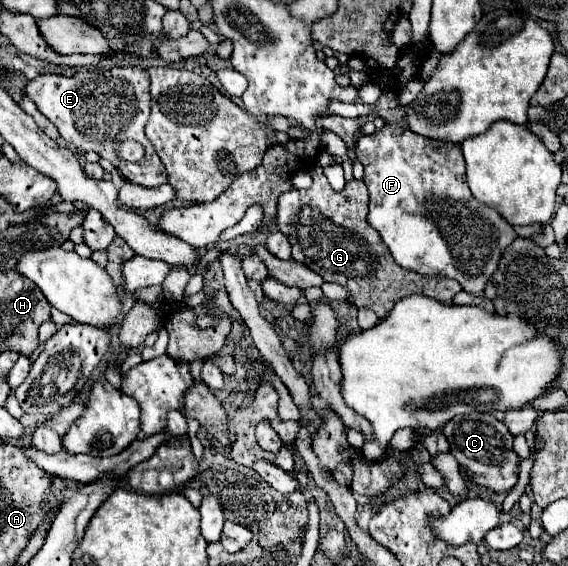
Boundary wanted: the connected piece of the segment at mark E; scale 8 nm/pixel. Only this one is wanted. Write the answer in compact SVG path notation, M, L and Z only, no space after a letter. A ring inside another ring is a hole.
M125 65L111 69L81 69L73 77L37 75L27 83L25 95L37 105L37 111L59 129L63 141L75 145L79 151L99 153L99 157L111 161L119 169L125 181L141 187L159 187L167 183L167 171L143 131L151 109L149 75L145 69ZM125 139L135 139L145 147L145 157L141 161L127 163L115 155L117 143Z

